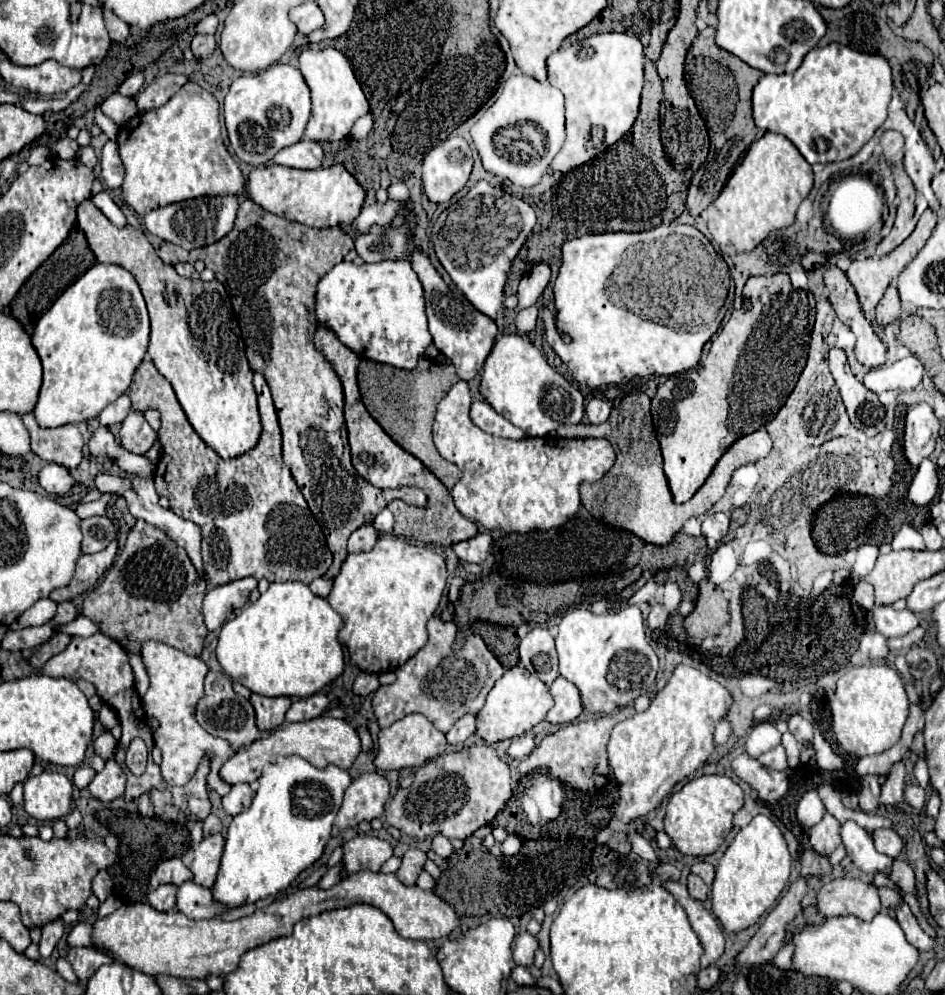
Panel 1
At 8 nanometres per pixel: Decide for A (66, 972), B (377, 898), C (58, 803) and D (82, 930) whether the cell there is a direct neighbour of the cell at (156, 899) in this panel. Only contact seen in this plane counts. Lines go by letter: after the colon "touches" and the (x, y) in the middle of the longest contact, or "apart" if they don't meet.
A: apart
B: touches (158, 909)
C: apart
D: apart

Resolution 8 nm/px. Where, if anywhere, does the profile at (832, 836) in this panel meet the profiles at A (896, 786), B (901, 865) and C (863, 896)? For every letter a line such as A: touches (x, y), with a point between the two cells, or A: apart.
A: apart
B: apart
C: apart

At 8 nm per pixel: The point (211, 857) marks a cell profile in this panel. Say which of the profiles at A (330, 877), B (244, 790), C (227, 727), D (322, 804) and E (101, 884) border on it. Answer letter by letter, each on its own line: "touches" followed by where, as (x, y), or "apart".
A: apart
B: apart
C: apart
D: touches (220, 861)
E: apart

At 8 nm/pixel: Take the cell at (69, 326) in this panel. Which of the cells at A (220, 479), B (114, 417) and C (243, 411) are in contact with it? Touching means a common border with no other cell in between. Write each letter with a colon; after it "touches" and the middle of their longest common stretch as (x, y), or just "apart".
A: touches (133, 374)
B: touches (110, 403)
C: touches (141, 293)

